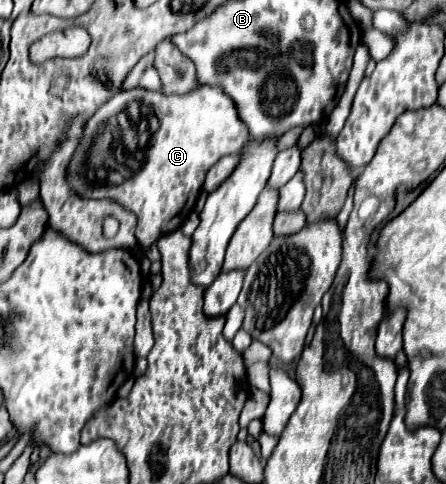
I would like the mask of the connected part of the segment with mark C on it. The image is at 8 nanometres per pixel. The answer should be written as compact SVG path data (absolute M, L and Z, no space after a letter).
M198 87L186 95L122 91L86 121L84 137L68 163L68 185L80 197L112 199L130 209L136 215L138 245L148 249L162 235L180 229L194 209L208 169L224 155L238 155L248 139L236 105L220 87Z

